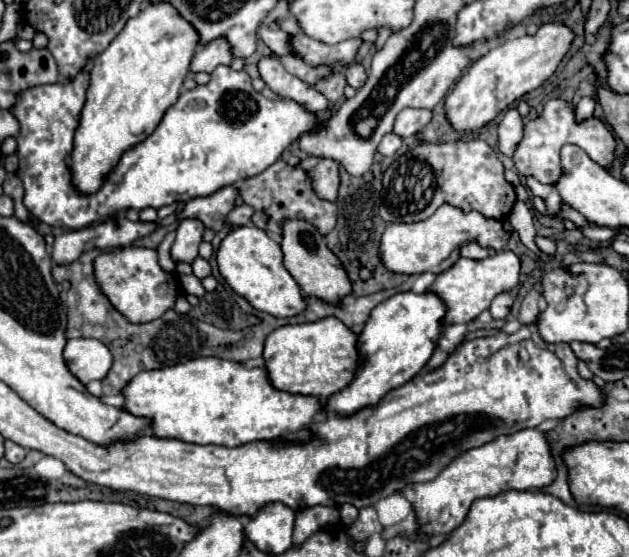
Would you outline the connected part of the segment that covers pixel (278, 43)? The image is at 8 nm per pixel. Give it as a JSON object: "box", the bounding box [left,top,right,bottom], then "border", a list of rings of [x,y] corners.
{"box":[257,24,293,56],"border":[[[261,24],[259,30],[257,30],[257,36],[259,36],[259,38],[271,48],[271,52],[277,54],[277,56],[283,56],[283,54],[293,52],[291,46],[289,46],[289,34],[285,34],[283,30],[279,30],[275,24],[269,26],[269,28],[267,28],[265,24]]]}

